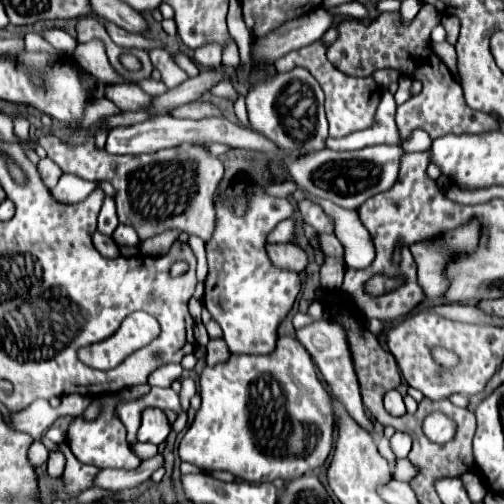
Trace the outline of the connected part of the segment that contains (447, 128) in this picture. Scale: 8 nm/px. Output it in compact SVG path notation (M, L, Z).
M423 4L417 18L411 26L403 26L399 14L383 12L373 22L349 20L339 24L339 40L333 42L327 50L327 58L333 66L349 76L369 76L379 68L397 68L403 76L419 78L423 82L423 90L399 106L397 112L397 128L399 136L407 140L413 130L425 130L433 140L443 134L481 134L499 130L499 120L493 114L477 112L467 106L461 84L451 76L449 68L439 60L439 56L427 46L429 34L433 26L439 24L441 14L437 14L435 6Z

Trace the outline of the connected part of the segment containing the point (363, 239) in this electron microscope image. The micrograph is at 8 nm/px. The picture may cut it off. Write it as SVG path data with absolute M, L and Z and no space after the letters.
M311 196L313 202L317 202L335 222L335 236L341 240L345 248L345 264L353 270L367 268L375 258L375 248L371 242L371 236L363 222L357 218L357 212L345 210L341 206L335 206L329 200Z

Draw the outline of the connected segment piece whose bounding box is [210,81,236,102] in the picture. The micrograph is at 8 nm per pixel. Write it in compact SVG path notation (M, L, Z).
M228 81L219 82L210 92L215 96L231 99L233 102L236 101L236 90L230 89Z

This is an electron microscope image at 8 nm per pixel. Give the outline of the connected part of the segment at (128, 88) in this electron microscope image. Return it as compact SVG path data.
M109 84L105 88L105 98L115 102L119 110L137 110L153 100L135 84Z

